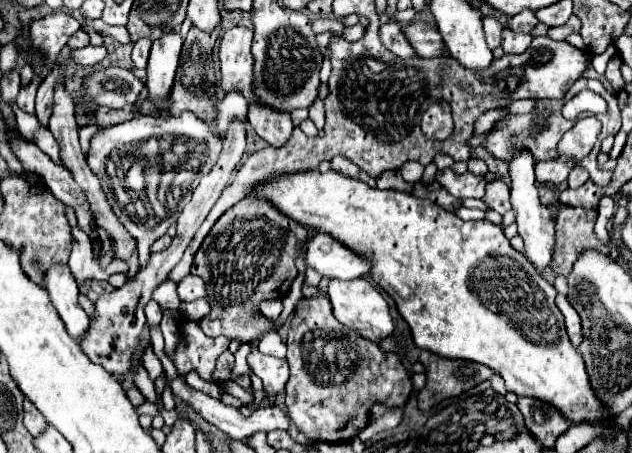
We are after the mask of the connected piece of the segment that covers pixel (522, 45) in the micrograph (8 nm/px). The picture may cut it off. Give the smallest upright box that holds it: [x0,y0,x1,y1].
[502,28,532,54]

